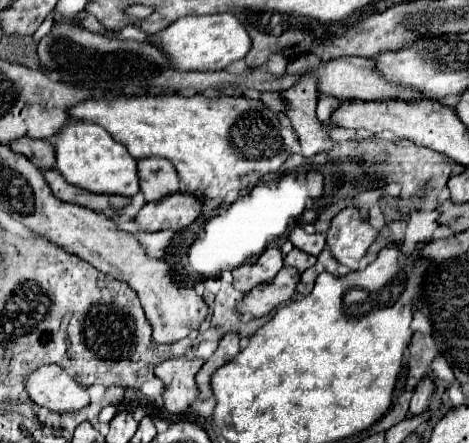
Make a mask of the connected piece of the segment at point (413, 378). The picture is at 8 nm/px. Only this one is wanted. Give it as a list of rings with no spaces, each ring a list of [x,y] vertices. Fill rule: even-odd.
[[[416,333],[408,347],[408,379],[406,389],[412,391],[428,373],[432,361],[440,355],[440,349],[432,335],[428,333]]]

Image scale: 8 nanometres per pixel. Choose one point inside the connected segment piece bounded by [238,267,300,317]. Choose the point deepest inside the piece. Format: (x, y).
(265, 297)

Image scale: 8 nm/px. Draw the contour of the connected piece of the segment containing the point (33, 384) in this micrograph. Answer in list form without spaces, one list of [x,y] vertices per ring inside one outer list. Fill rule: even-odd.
[[[44,365],[34,371],[26,381],[26,391],[34,403],[56,413],[70,413],[90,405],[86,387],[58,365]]]

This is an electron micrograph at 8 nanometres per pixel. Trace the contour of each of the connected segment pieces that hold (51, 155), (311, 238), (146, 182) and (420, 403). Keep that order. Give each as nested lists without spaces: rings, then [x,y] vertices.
[[[18,139],[18,143],[10,145],[16,153],[26,155],[38,169],[56,169],[56,151],[50,141],[36,139]]]
[[[294,227],[290,231],[290,241],[294,243],[294,247],[298,247],[310,255],[320,255],[320,251],[326,245],[326,237],[322,233],[308,233],[302,227]]]
[[[140,159],[140,191],[146,201],[160,201],[166,195],[180,191],[176,167],[164,159]]]
[[[426,377],[426,379],[416,387],[414,397],[412,397],[412,401],[410,401],[410,415],[412,415],[412,417],[414,417],[414,415],[420,415],[420,413],[426,411],[428,403],[430,403],[430,395],[432,395],[432,391],[434,391],[434,383]]]

